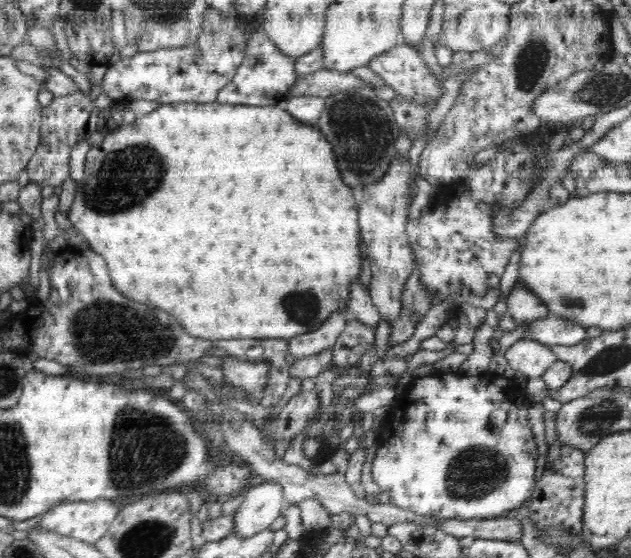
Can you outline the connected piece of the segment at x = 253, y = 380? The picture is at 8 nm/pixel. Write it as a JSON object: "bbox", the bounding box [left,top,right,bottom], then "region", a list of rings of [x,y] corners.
{"bbox":[222,356,269,394],"region":[[[234,356],[222,357],[223,377],[238,389],[261,394],[267,386],[269,367],[266,362],[247,362]]]}

